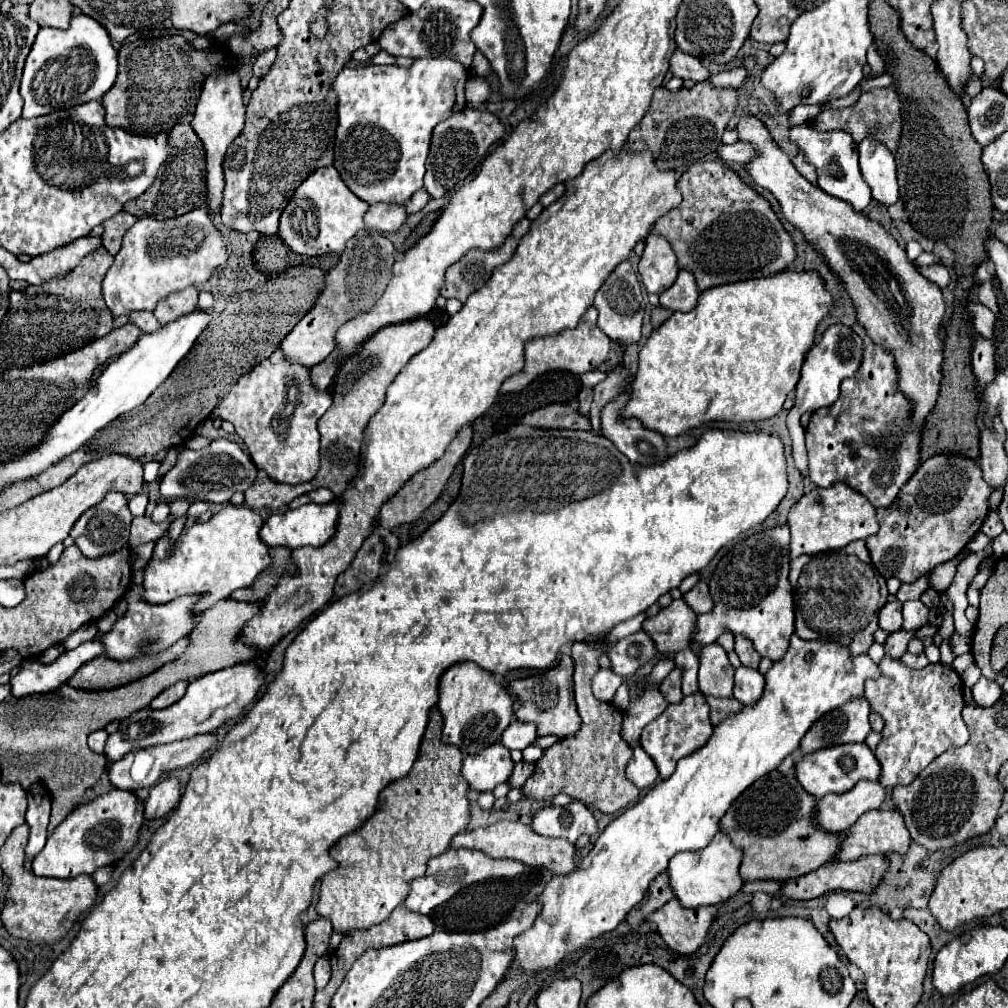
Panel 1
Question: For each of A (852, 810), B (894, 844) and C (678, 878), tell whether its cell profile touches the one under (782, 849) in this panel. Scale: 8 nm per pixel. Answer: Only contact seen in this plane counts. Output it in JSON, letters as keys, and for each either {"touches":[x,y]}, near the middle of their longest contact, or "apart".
{"A":{"touches":[818,826]},"B":{"touches":[839,846]},"C":{"touches":[739,848]}}

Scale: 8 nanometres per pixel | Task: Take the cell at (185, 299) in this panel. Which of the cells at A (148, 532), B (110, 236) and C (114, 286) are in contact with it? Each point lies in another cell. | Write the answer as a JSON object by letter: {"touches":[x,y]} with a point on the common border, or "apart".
{"A":"apart","B":"apart","C":{"touches":[173,293]}}

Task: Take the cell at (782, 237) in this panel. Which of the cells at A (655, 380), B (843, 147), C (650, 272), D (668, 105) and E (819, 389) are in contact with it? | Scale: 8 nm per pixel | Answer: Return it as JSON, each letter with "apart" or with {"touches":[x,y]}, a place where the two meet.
{"A":{"touches":[744,280]},"B":"apart","C":{"touches":[670,245]},"D":{"touches":[696,162]},"E":"apart"}

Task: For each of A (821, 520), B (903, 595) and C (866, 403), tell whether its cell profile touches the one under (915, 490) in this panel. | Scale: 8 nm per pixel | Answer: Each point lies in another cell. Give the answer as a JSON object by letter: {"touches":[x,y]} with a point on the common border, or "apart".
{"A":{"touches":[878,524]},"B":{"touches":[916,578]},"C":{"touches":[899,489]}}

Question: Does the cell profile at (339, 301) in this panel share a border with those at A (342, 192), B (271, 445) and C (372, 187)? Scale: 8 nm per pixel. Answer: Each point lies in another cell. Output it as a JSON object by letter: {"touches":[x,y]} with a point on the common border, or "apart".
{"A":{"touches":[350,238]},"B":{"touches":[293,359]},"C":"apart"}

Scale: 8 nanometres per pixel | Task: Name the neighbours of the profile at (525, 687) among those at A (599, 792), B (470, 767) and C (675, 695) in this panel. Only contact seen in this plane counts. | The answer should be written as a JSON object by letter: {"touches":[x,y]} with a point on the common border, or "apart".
{"A":{"touches":[574,699]},"B":"apart","C":"apart"}

